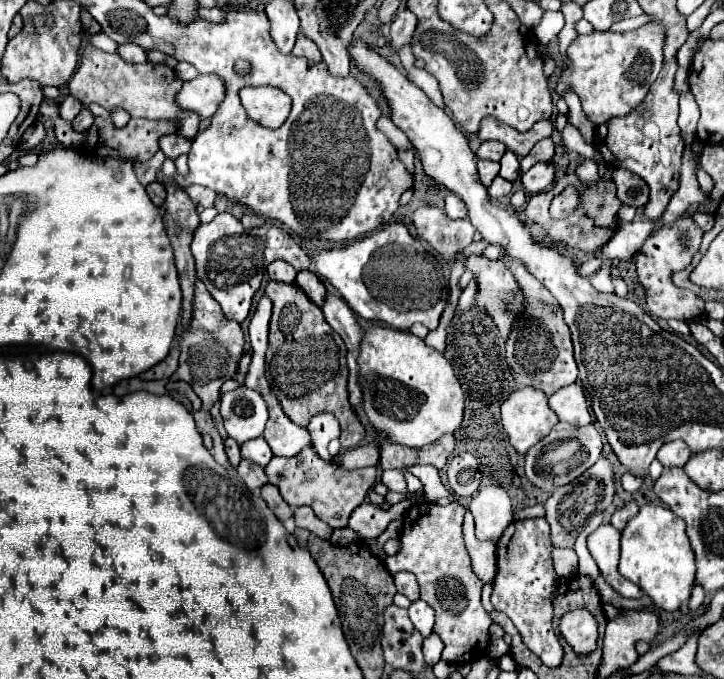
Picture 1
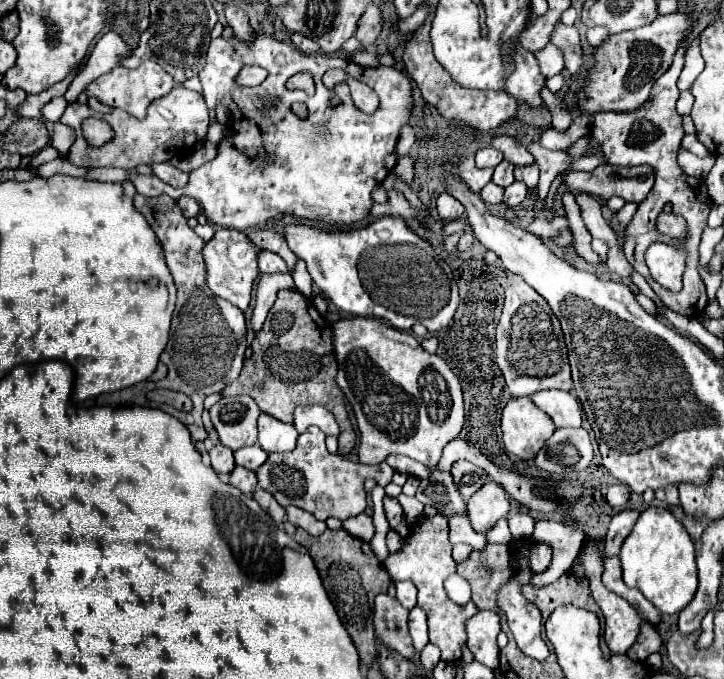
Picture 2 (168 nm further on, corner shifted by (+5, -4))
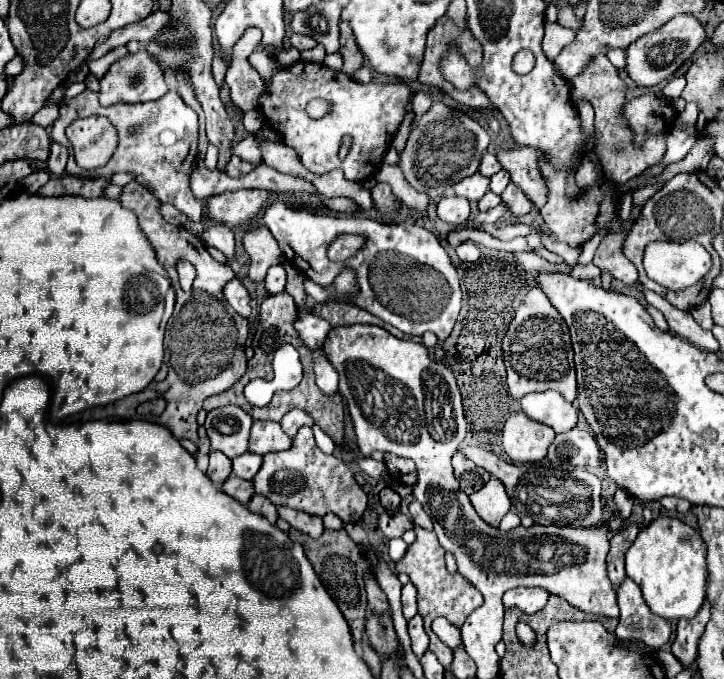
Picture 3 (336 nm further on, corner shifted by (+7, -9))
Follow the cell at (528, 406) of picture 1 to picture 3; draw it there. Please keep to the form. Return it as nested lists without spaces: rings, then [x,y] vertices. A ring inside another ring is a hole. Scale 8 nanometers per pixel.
[[[522,411],[508,417],[502,429],[502,445],[512,463],[538,463],[546,457],[546,449],[554,439],[554,429],[532,421]]]

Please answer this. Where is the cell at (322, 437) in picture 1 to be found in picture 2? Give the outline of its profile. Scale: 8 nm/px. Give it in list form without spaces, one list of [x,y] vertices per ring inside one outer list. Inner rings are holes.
[[[298,406],[294,410],[294,428],[304,432],[308,426],[318,426],[326,436],[338,436],[338,424],[324,406]]]

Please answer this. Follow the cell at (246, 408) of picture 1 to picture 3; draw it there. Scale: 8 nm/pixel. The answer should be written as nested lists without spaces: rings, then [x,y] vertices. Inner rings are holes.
[[[228,405],[208,411],[204,427],[210,437],[212,449],[218,449],[234,459],[248,451],[248,435],[252,423],[254,419],[244,409]]]

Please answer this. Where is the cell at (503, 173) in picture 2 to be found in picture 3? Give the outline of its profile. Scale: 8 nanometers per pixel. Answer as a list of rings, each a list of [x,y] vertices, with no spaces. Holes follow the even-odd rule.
[[[504,169],[498,171],[498,173],[492,177],[492,181],[490,181],[490,191],[494,191],[496,195],[500,195],[500,193],[506,189],[508,181],[510,181],[510,173],[504,171]]]

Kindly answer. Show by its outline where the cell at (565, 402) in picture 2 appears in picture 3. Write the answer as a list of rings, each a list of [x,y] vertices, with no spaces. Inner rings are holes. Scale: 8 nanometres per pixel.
[[[542,391],[542,393],[530,393],[520,399],[522,411],[532,417],[534,421],[540,421],[544,425],[550,425],[556,433],[570,431],[576,427],[578,411],[572,403],[564,401],[564,397],[556,391]]]

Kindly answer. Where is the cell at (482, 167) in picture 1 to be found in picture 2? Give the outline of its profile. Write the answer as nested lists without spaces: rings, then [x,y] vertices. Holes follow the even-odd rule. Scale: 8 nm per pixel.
[[[462,168],[458,172],[458,178],[472,190],[472,192],[480,192],[490,180],[492,180],[492,170],[480,170],[480,168]]]

